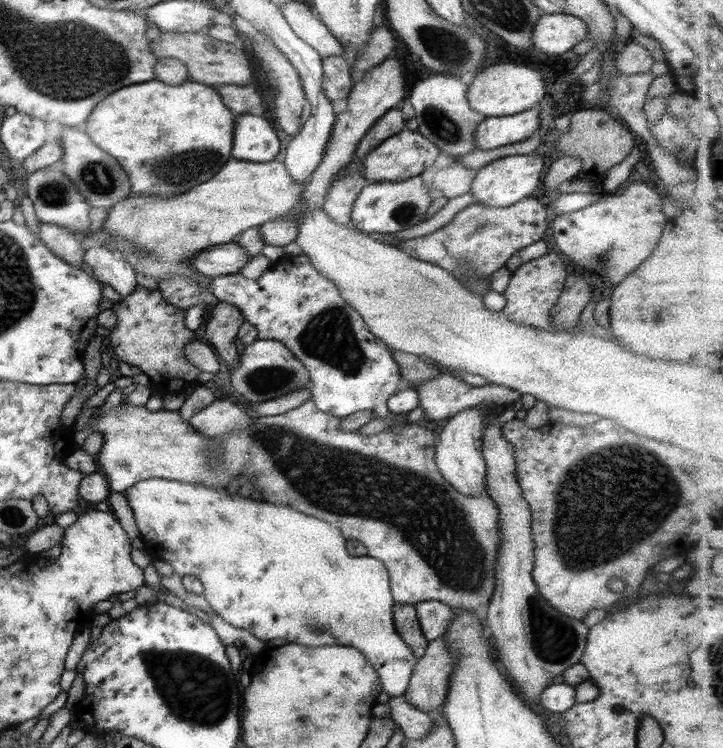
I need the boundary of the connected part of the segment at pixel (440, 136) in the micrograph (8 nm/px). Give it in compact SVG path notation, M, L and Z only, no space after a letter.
M436 74L432 78L416 82L409 97L419 124L417 131L438 149L455 156L462 156L476 149L475 130L486 118L470 108L467 101L468 88L469 86L466 86L461 78Z

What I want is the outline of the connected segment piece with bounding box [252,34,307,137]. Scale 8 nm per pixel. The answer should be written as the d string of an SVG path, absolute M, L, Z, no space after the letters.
M258 34L252 42L252 52L260 64L260 70L266 74L266 80L268 80L268 86L272 90L272 96L274 100L274 106L276 107L274 119L277 122L277 126L280 126L284 132L287 132L292 137L298 134L300 130L300 114L302 114L302 108L306 104L305 92L302 88L302 80L298 76L298 72L292 66L292 63L263 35Z

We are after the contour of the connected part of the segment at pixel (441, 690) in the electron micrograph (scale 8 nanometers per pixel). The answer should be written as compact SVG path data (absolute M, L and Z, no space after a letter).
M444 636L432 641L414 665L403 699L414 708L429 714L442 707L456 659L457 656L449 652Z

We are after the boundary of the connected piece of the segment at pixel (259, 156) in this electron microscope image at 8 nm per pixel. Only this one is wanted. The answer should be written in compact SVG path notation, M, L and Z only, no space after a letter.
M241 114L235 118L231 158L246 162L270 162L280 153L276 129L260 114Z

